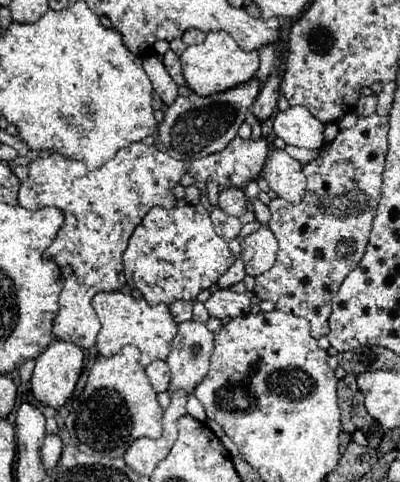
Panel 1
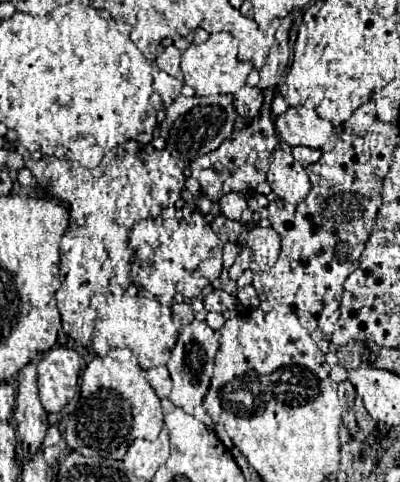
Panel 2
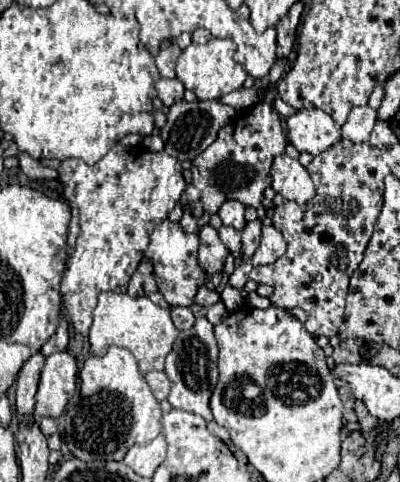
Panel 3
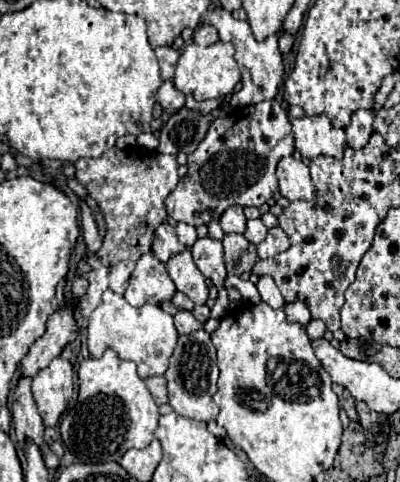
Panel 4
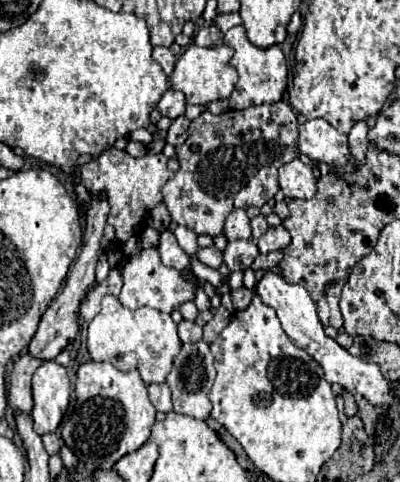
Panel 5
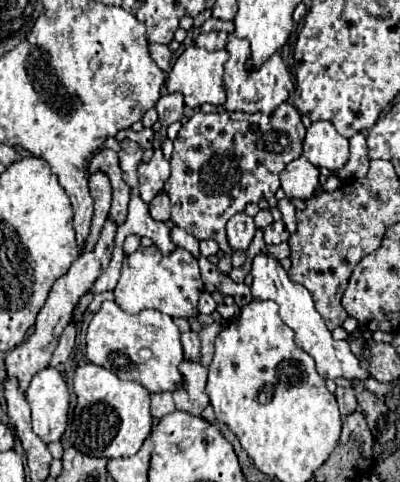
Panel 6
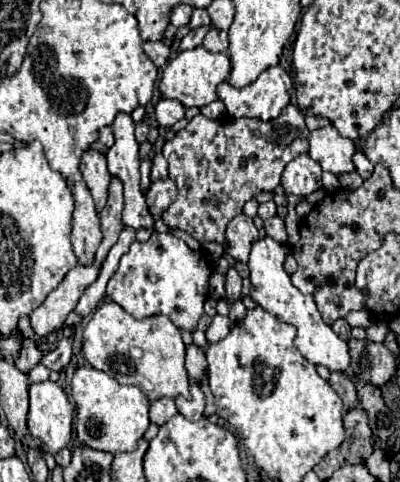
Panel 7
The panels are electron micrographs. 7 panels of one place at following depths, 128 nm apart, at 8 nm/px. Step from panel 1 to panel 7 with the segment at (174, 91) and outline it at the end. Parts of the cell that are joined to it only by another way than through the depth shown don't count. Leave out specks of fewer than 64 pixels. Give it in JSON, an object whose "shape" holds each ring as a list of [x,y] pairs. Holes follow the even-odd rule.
{"shape":[[[162,98],[158,104],[156,104],[156,120],[162,128],[170,128],[174,126],[176,122],[180,122],[184,118],[184,106],[178,102],[178,100],[168,100],[168,98]]]}

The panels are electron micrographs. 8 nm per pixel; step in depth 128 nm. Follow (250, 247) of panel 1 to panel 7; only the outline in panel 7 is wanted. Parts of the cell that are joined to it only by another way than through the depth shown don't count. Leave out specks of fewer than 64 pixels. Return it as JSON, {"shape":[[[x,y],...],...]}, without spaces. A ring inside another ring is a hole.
{"shape":[[[272,216],[264,220],[264,230],[268,236],[272,236],[274,240],[286,242],[286,228],[284,228],[284,220],[280,216]]]}

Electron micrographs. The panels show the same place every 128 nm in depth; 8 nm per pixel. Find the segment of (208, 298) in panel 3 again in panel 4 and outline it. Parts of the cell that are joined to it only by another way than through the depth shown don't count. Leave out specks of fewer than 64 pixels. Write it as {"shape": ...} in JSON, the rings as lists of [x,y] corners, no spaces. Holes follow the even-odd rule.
{"shape":[[[182,250],[178,254],[172,254],[166,262],[166,270],[170,278],[174,280],[176,288],[184,292],[196,306],[206,304],[208,300],[208,286],[202,272],[198,272],[190,250]]]}

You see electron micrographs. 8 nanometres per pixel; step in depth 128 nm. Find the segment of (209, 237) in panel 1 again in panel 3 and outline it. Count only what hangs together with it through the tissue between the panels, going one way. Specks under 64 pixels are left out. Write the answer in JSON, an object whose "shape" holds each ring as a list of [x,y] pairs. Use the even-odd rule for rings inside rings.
{"shape":[[[164,220],[150,234],[150,246],[144,256],[154,264],[154,276],[158,282],[158,290],[166,298],[166,302],[174,306],[192,306],[194,294],[200,284],[204,284],[204,272],[198,266],[198,234],[182,232],[178,222]]]}

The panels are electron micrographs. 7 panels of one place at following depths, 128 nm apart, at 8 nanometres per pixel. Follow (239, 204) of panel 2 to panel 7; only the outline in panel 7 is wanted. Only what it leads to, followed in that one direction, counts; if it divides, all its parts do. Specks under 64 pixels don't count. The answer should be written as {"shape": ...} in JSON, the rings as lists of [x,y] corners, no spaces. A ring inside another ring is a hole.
{"shape":[[[238,214],[226,230],[226,240],[224,240],[224,252],[230,254],[234,260],[238,262],[246,262],[250,248],[254,246],[254,242],[260,238],[258,228],[254,226],[252,218],[248,218],[246,214]]]}

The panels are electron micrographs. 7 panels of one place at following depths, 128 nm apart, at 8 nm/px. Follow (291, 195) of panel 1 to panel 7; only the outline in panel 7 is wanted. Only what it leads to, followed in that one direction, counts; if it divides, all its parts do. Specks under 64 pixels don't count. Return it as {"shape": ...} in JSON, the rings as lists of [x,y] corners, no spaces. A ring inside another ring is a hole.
{"shape":[[[300,154],[292,162],[286,164],[282,172],[282,186],[286,194],[294,196],[308,196],[314,190],[322,188],[322,170],[316,160],[312,160],[308,154]]]}

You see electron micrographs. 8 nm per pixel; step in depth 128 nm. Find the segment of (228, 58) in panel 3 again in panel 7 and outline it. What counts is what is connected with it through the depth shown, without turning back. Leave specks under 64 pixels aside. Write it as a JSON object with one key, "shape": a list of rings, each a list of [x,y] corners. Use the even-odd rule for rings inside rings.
{"shape":[[[196,46],[194,50],[178,52],[166,64],[166,68],[162,70],[162,78],[158,82],[158,88],[160,88],[162,96],[182,102],[184,108],[192,108],[192,106],[202,108],[202,106],[206,106],[206,104],[210,104],[218,98],[216,96],[216,86],[220,82],[224,82],[228,76],[230,76],[230,60],[224,52],[214,54],[214,52],[208,52],[202,46]]]}

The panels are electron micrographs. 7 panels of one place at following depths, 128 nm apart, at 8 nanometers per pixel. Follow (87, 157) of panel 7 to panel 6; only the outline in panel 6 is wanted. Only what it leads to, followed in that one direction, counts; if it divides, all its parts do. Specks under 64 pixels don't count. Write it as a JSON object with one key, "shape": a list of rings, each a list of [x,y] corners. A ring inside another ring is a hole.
{"shape":[[[96,170],[88,176],[88,186],[90,186],[90,194],[94,198],[94,218],[92,218],[92,230],[90,236],[86,240],[86,248],[84,250],[92,250],[100,230],[104,226],[104,220],[108,216],[110,210],[110,202],[112,202],[112,188],[110,188],[110,180],[102,170]]]}

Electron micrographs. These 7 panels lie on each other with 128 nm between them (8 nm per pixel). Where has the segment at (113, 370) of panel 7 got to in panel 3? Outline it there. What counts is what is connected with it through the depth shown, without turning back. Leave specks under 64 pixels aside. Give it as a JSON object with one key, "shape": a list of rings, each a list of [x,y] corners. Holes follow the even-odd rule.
{"shape":[[[102,292],[98,296],[94,322],[90,326],[90,350],[94,356],[104,356],[110,346],[120,346],[134,354],[142,374],[164,370],[164,358],[172,350],[176,336],[178,330],[170,320],[170,310],[156,306],[148,296],[132,298],[116,292]]]}

